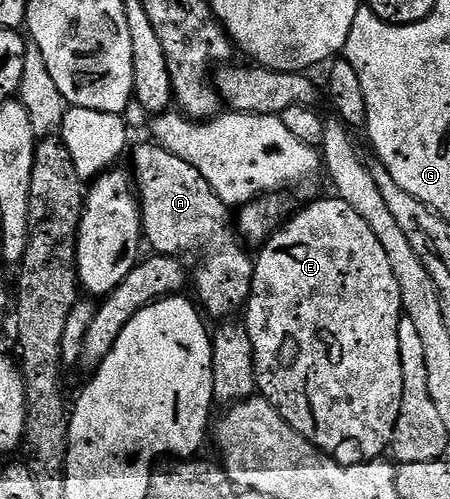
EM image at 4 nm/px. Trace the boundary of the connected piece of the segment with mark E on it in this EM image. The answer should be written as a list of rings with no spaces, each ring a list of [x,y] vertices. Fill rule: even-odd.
[[[330,198],[330,200],[317,200],[314,204],[307,205],[298,216],[293,216],[289,221],[288,220],[289,217],[272,233],[272,235],[270,235],[269,239],[266,240],[264,244],[260,245],[258,252],[261,253],[256,253],[255,263],[253,265],[253,285],[251,286],[248,305],[243,312],[243,323],[247,331],[249,331],[251,346],[253,347],[255,370],[257,371],[257,386],[260,395],[271,402],[273,409],[275,409],[275,411],[279,413],[304,440],[309,440],[314,446],[324,450],[326,453],[336,453],[335,450],[340,444],[353,443],[354,446],[362,452],[362,457],[384,457],[393,438],[393,425],[397,423],[397,419],[399,418],[401,399],[403,398],[403,366],[401,365],[401,359],[399,358],[399,322],[403,319],[403,309],[401,306],[401,295],[399,294],[399,282],[395,282],[395,273],[391,270],[391,262],[387,258],[383,246],[379,246],[379,238],[375,238],[375,233],[371,231],[371,226],[367,226],[367,222],[363,218],[359,218],[359,214],[355,214],[355,210],[351,210],[351,206],[347,206],[347,202],[343,202],[336,198]]]

